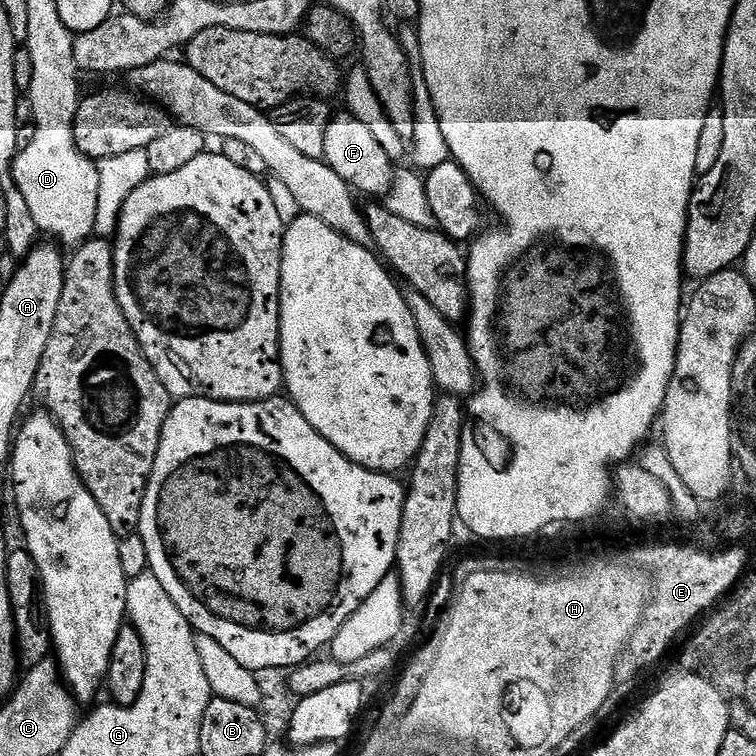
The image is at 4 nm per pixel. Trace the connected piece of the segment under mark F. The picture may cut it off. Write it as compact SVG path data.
M349 114L333 115L324 127L324 160L357 193L372 196L368 198L383 198L387 196L394 175L394 161L387 156L381 143L374 138L374 133Z

